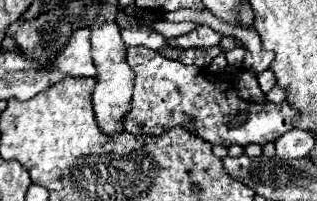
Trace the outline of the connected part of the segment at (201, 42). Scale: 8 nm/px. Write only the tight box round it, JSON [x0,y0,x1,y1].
[167,25,222,49]

